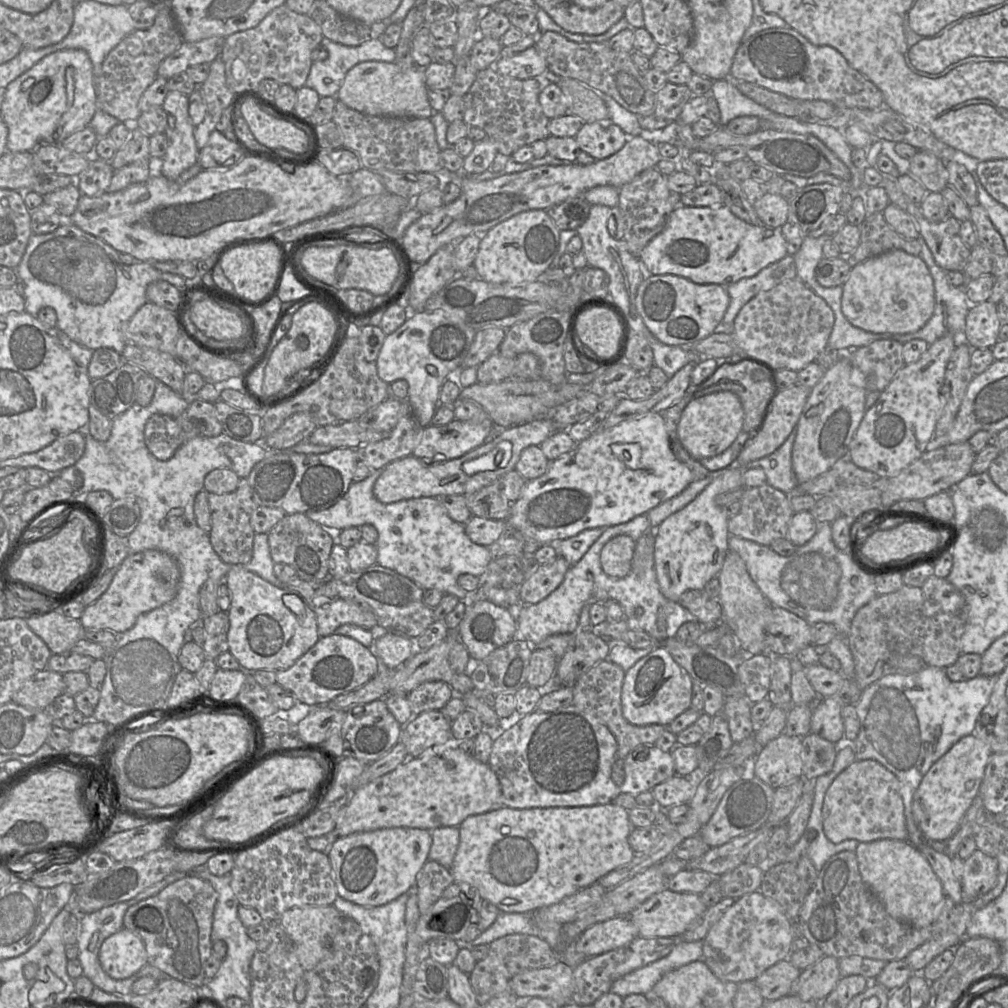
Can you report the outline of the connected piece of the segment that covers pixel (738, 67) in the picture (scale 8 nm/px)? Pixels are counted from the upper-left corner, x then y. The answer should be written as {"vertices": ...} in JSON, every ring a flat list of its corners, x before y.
{"vertices":[[790,27,766,29,742,42,734,56,730,76,794,100,823,100,837,108,874,109,885,105,881,90,852,68,836,49,815,45]]}

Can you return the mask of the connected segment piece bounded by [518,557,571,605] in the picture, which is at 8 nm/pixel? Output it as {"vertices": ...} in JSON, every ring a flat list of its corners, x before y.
{"vertices":[[563,557,540,565,518,588,521,604,537,604,548,597,563,582,570,567]]}

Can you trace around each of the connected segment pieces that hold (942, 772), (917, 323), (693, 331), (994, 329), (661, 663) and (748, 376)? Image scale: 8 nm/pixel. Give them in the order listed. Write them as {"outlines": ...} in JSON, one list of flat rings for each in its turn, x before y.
{"outlines":[[[974,734,961,738,929,769,914,794,912,813,916,826,928,841,946,842,979,795,992,752]],[[896,249,855,265,842,285,841,310,854,326,875,334,906,334,920,330,935,308,931,273,920,256]],[[646,275,639,285,636,308,649,331,669,346,691,345,715,332,729,306,726,288,717,284,696,284,677,275]],[[987,300,981,303,972,304,966,316,963,341,971,348,992,348,998,339,1002,321,998,317,997,304]],[[664,646,637,661,627,672,622,685,622,713,633,725,660,724,669,726,681,713,691,707,693,680,680,667]],[[747,360,738,361,736,364,723,363,717,367,712,376,698,386,694,398,720,391,730,391,738,396,744,411,742,431,752,433,758,425,771,395,771,373,765,366]]]}

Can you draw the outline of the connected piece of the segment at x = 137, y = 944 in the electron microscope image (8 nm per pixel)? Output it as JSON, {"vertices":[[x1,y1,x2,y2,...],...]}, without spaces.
{"vertices":[[122,928,102,943,99,961,104,972,115,980,130,978,148,963,142,939]]}

